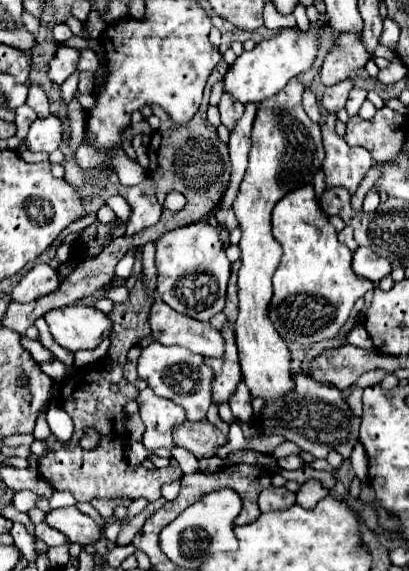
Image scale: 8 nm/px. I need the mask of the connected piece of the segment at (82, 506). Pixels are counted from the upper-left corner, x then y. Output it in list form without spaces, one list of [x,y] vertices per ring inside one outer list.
[[[78,502],[76,507],[82,512],[89,515],[95,522],[102,528],[105,524],[104,519],[99,515],[98,511],[95,510],[90,503]]]

